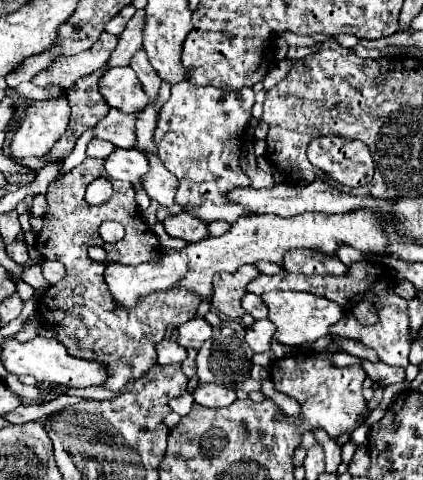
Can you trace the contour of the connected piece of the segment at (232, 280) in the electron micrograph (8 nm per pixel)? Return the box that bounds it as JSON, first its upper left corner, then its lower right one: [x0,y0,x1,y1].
[213,265,259,321]

